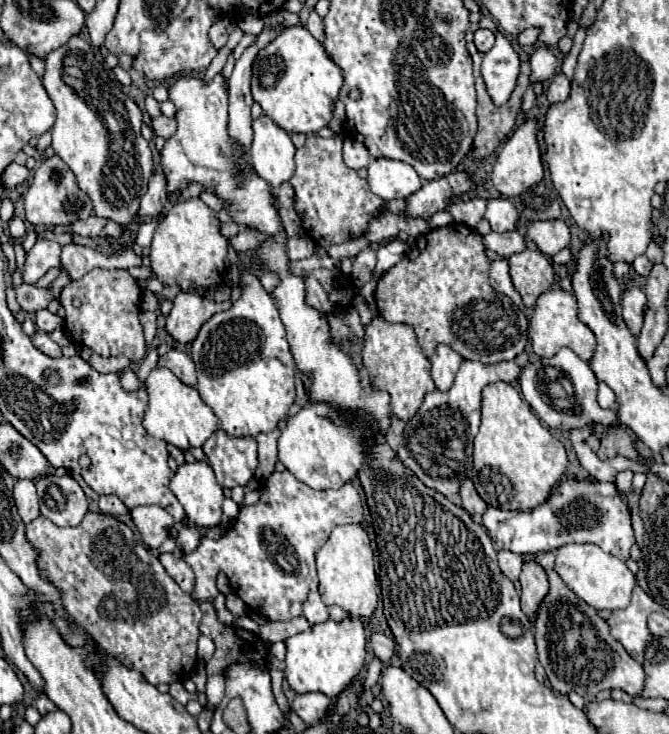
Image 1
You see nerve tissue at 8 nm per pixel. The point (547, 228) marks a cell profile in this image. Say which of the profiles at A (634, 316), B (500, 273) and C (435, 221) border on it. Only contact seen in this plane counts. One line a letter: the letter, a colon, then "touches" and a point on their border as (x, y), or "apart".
A: apart
B: apart
C: apart

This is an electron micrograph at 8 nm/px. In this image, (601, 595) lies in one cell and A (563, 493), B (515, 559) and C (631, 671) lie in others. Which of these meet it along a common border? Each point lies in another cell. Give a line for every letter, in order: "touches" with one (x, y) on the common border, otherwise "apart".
A: touches (592, 544)
B: apart
C: touches (575, 592)

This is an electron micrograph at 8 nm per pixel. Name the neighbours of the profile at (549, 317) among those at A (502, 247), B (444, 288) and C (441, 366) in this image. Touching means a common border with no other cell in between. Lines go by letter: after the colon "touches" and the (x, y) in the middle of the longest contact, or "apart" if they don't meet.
A: apart
B: touches (527, 327)
C: apart

